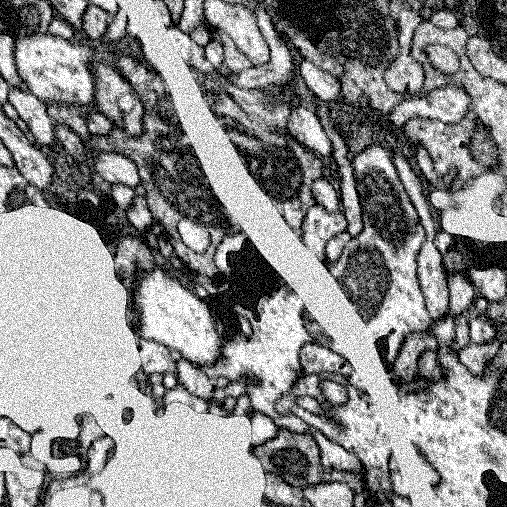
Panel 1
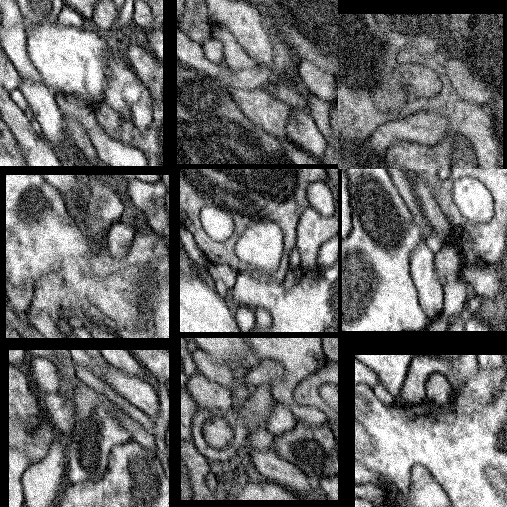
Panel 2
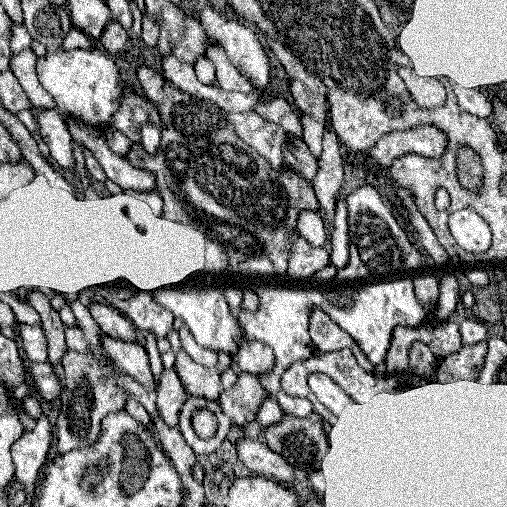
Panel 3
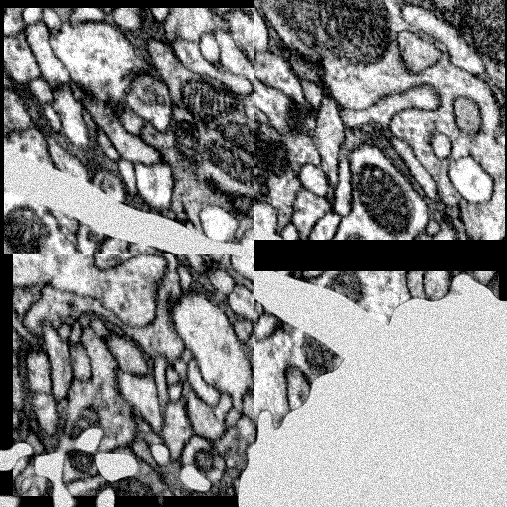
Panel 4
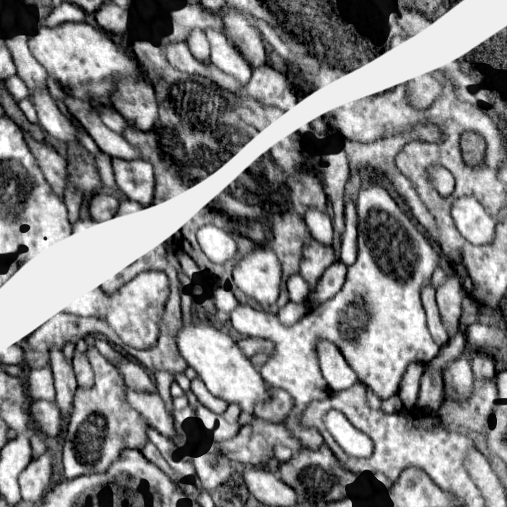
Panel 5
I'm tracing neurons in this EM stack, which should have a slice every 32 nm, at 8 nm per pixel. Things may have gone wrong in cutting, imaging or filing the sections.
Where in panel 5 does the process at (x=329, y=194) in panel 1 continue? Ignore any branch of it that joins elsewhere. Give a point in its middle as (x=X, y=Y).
(x=322, y=227)

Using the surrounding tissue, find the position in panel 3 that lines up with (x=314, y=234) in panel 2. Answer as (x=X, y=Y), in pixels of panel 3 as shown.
(x=305, y=264)

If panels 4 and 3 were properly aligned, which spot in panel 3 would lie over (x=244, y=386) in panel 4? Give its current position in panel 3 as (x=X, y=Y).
(x=240, y=347)

